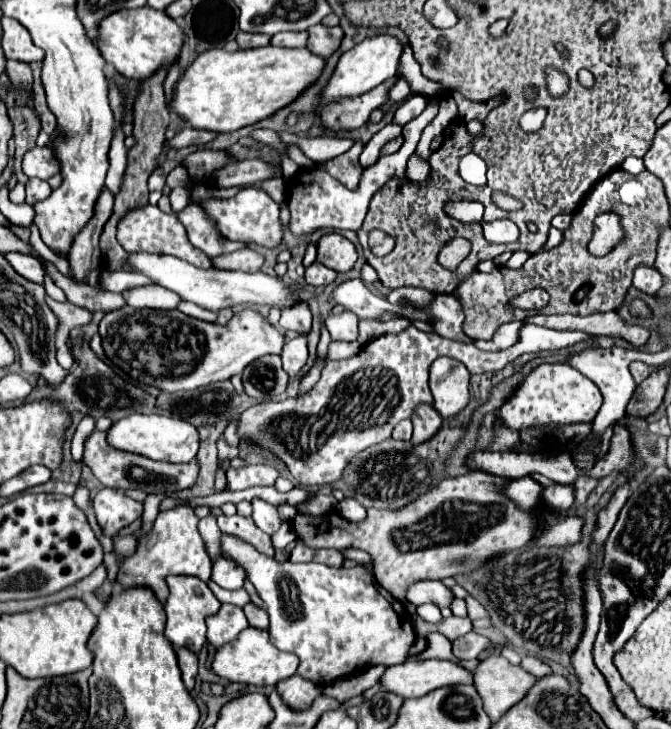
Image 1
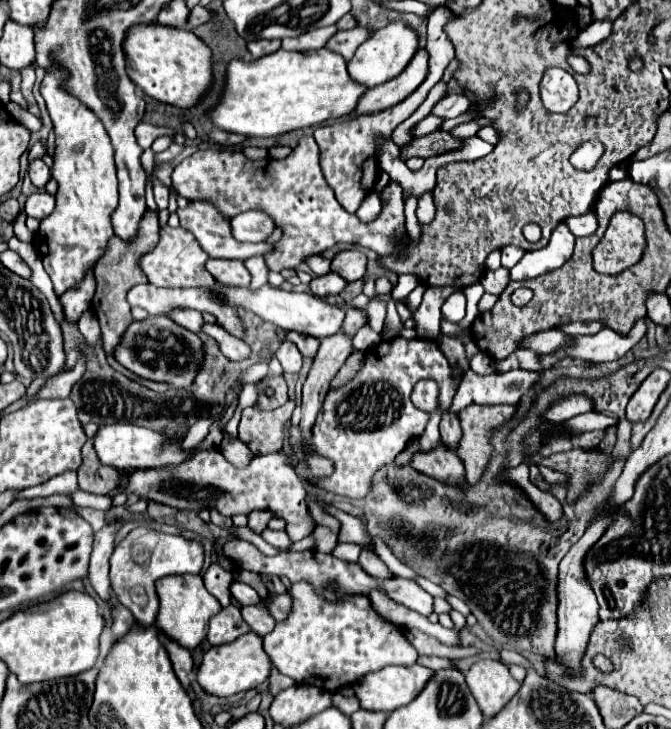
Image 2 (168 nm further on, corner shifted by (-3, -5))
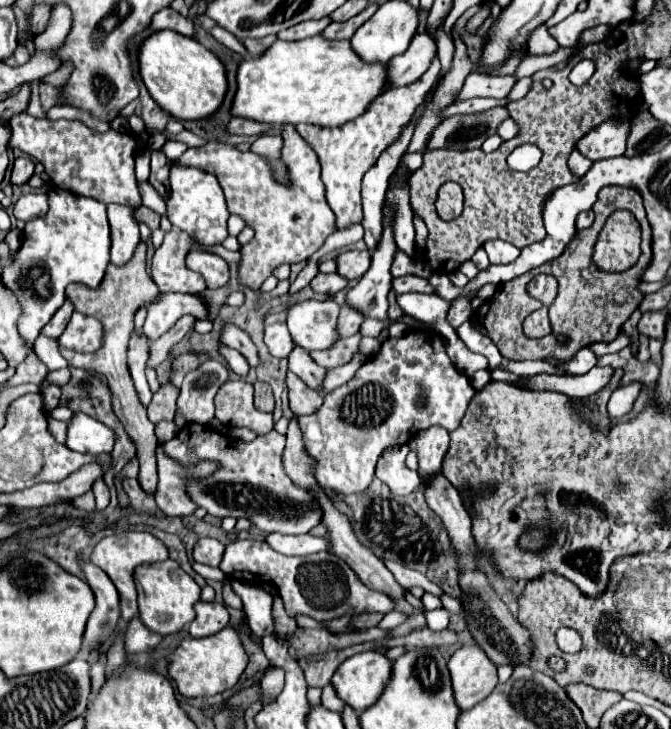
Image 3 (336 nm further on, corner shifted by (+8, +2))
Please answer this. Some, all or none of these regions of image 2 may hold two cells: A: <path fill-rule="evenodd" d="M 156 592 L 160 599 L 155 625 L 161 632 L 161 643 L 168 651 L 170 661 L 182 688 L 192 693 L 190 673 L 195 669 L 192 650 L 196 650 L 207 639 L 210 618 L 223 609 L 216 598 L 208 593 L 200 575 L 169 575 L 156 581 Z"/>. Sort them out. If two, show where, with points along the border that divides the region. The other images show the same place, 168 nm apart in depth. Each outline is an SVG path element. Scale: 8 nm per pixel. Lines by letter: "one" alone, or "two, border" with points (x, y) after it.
A: two, border (162, 635), (166, 635), (190, 651)

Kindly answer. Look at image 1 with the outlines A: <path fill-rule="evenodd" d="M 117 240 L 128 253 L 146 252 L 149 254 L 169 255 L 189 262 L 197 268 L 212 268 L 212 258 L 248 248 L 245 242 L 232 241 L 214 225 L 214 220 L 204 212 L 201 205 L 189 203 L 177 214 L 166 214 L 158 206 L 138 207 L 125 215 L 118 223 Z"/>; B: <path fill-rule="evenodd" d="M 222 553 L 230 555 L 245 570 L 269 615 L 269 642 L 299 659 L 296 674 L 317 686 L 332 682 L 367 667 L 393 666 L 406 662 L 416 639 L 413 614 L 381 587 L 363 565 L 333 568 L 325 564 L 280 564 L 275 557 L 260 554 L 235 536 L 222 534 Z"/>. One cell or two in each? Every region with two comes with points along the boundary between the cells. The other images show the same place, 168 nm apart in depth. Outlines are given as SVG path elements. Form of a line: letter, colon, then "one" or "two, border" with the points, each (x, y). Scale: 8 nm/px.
A: two, border (176, 214), (176, 218), (184, 227), (188, 239), (211, 259)
B: one

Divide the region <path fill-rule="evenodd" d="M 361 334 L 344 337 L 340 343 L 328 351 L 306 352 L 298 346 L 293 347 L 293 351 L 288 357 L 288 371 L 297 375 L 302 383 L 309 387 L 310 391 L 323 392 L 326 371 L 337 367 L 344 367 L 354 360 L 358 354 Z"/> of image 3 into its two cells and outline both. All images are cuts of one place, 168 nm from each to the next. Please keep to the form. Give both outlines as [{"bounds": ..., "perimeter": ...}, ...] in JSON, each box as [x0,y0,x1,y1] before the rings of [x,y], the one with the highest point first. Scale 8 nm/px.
[{"bounds":[310,333,361,371],"perimeter":[[[359,333],[354,334],[354,336],[344,337],[340,343],[336,343],[328,351],[314,351],[310,353],[311,358],[313,358],[314,363],[325,368],[325,371],[344,367],[344,364],[352,362],[356,354],[359,353],[361,337]]]},{"bounds":[288,346,326,392],"perimeter":[[[294,346],[288,357],[288,371],[293,372],[293,375],[297,375],[298,379],[301,379],[310,391],[323,392],[326,378],[325,368],[314,363],[309,352]]]}]

